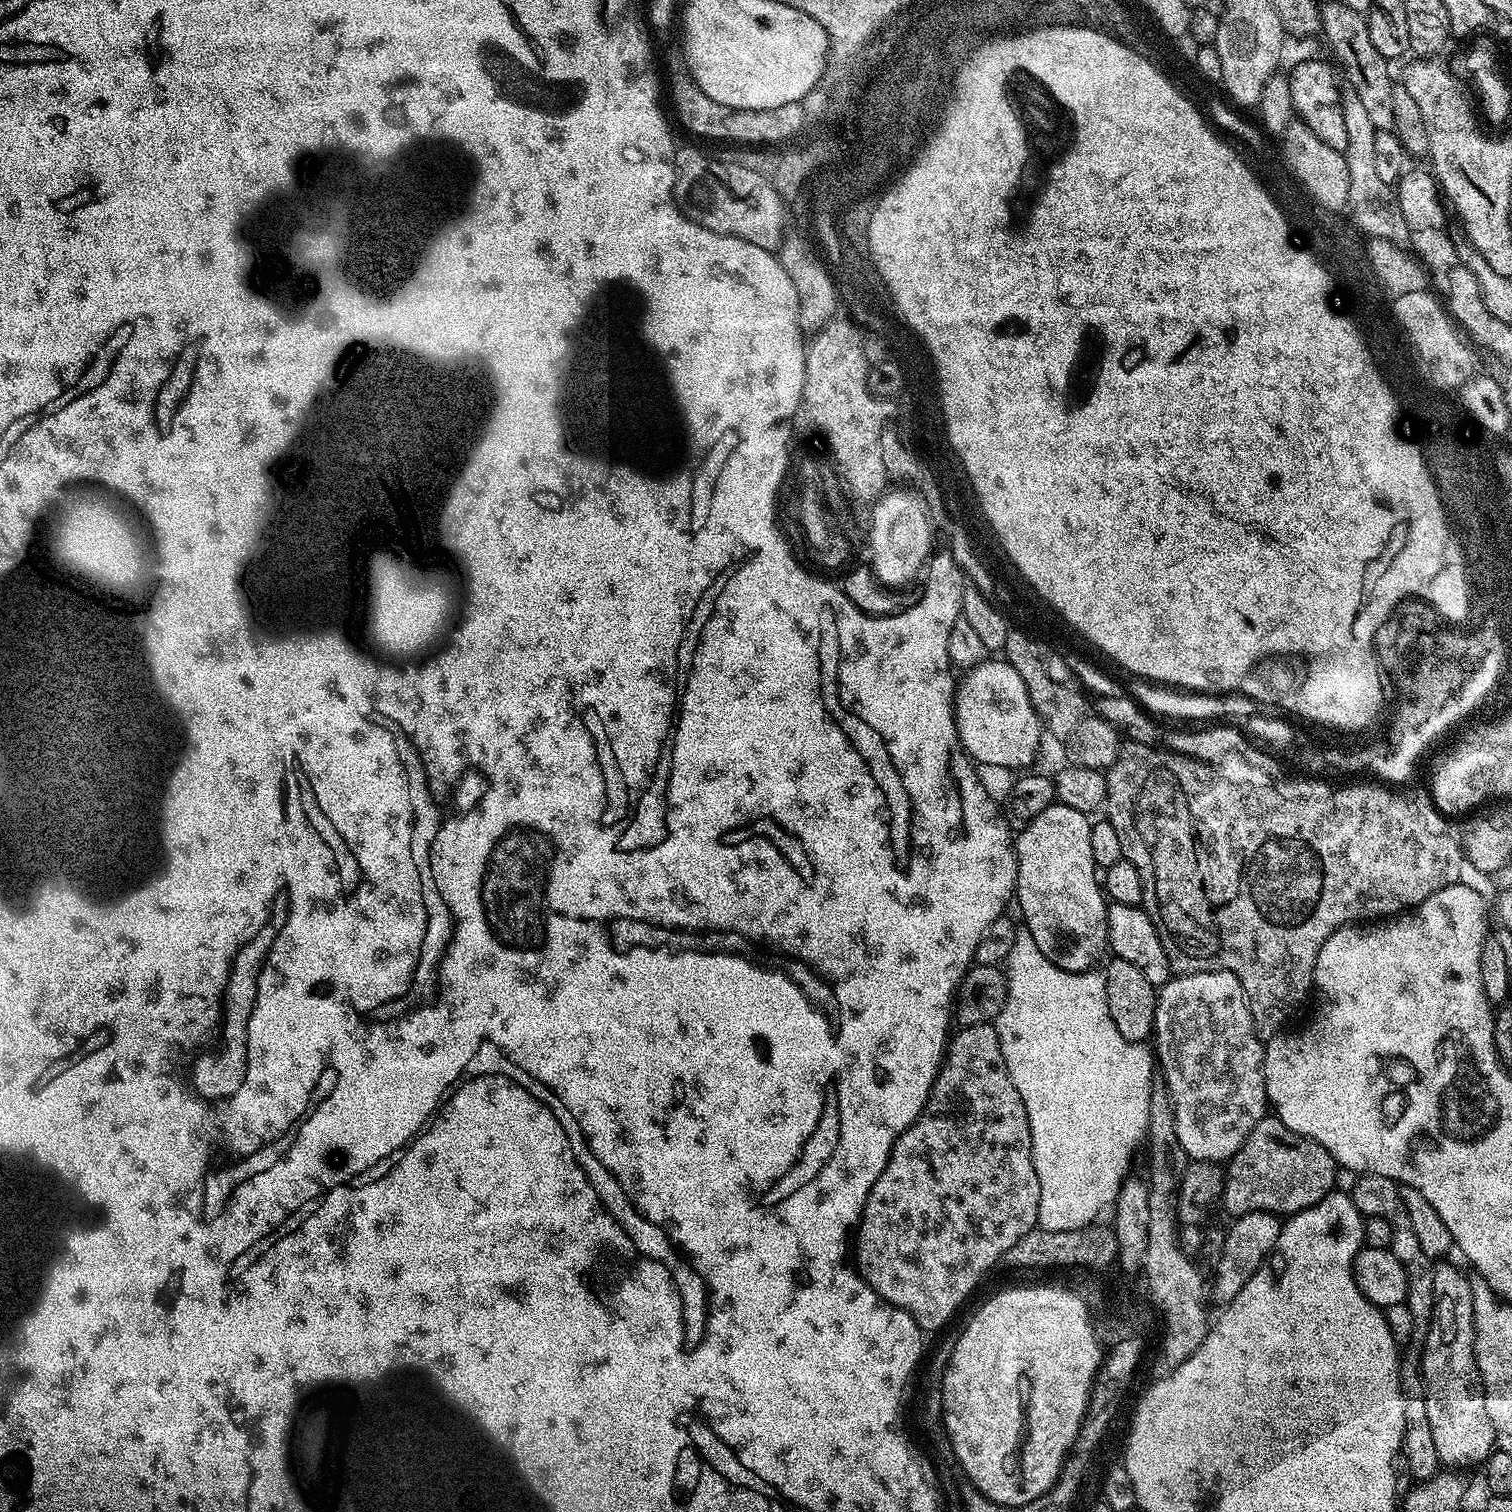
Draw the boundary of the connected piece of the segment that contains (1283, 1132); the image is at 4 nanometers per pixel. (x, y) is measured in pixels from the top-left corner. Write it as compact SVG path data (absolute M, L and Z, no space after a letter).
M1265 1114L1250 1130L1250 1138L1227 1161L1222 1204L1228 1207L1232 1218L1251 1212L1270 1212L1287 1218L1329 1196L1336 1187L1337 1169L1338 1160L1333 1153L1309 1136L1290 1130L1275 1114Z

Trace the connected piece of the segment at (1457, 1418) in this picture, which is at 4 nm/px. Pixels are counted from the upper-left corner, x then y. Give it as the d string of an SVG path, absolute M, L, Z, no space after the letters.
M1440 1262L1432 1269L1434 1278L1434 1306L1432 1319L1427 1325L1428 1337L1424 1340L1424 1357L1420 1360L1420 1372L1424 1375L1424 1408L1422 1414L1430 1422L1430 1434L1434 1437L1434 1450L1438 1450L1438 1458L1445 1469L1476 1468L1492 1455L1497 1447L1496 1431L1490 1422L1490 1414L1486 1414L1486 1398L1484 1383L1478 1370L1474 1342L1474 1298L1470 1294L1468 1276L1456 1273L1456 1268L1449 1262Z

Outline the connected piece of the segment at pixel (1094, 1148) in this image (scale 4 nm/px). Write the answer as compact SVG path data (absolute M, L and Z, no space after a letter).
M1026 930L1019 931L1016 935L1014 950L1010 950L1006 961L1006 975L1008 978L1008 1001L1004 1004L999 1016L994 1023L998 1042L1002 1046L1002 1058L1006 1062L1006 1070L1018 1090L1022 1094L1022 1102L1026 1106L1026 1114L1030 1118L1030 1134L1032 1135L1032 1157L1034 1170L1038 1174L1040 1187L1040 1201L1038 1202L1039 1227L1053 1232L1054 1230L1074 1230L1087 1228L1092 1220L1103 1208L1111 1209L1116 1202L1116 1195L1120 1193L1120 1186L1129 1175L1128 1163L1136 1152L1136 1147L1141 1146L1148 1130L1150 1118L1150 1098L1154 1091L1152 1085L1152 1064L1154 1065L1154 1052L1147 1043L1130 1044L1122 1034L1118 1034L1118 1026L1114 1026L1114 1018L1110 1018L1110 1006L1106 998L1106 978L1100 970L1086 972L1067 972L1042 954L1034 942L1034 938Z

